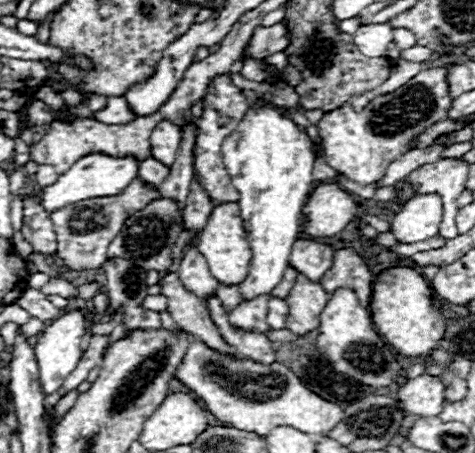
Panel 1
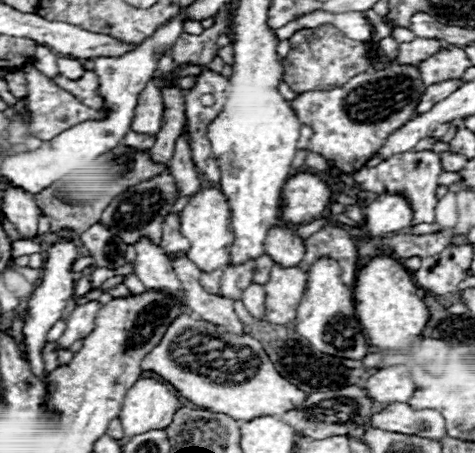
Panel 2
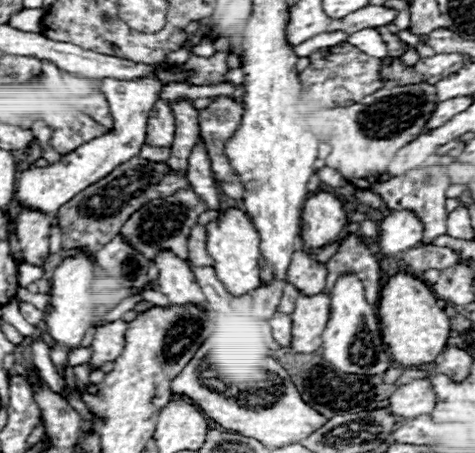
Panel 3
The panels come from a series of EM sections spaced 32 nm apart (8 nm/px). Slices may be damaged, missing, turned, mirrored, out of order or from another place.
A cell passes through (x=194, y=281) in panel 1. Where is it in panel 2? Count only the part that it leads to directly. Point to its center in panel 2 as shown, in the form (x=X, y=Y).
(x=172, y=241)

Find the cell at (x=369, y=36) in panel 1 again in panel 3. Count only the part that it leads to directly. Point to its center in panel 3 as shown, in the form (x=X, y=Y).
(x=369, y=41)

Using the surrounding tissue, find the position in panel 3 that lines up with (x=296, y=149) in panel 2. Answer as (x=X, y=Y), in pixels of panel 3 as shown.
(x=314, y=166)

